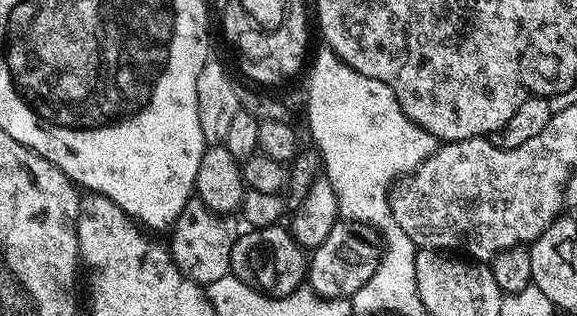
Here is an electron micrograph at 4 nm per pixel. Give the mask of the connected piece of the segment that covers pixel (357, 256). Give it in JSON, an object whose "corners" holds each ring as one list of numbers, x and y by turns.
{"corners":[[339,220,329,231,325,243,321,243,313,250,309,257,309,285,320,297,346,297,351,298,377,271,381,256,380,246,367,241,373,234,372,226,362,221]]}

